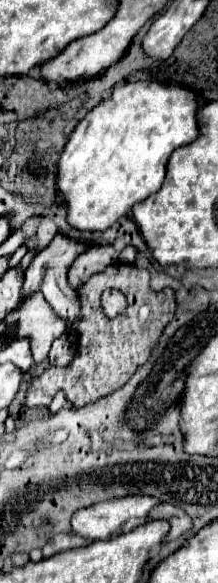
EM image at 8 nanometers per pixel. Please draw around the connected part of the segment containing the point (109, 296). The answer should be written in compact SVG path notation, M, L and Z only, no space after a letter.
M107 289L103 293L103 297L101 297L101 309L103 309L103 313L110 319L121 315L123 309L127 309L125 295L119 289Z

